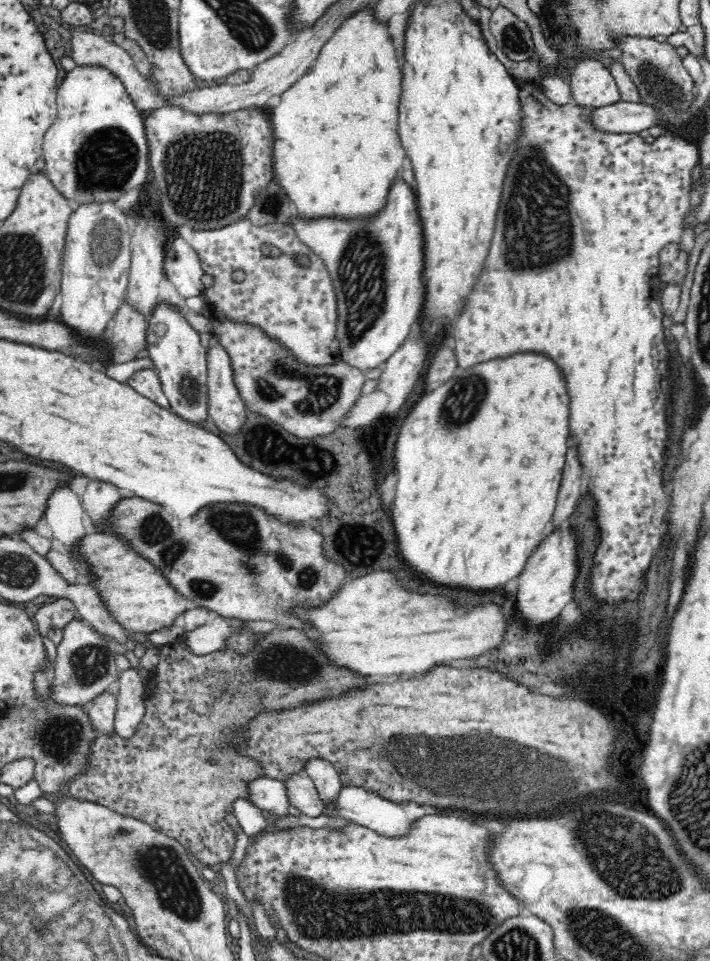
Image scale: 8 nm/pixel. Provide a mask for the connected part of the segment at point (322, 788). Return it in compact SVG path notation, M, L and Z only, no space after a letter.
M312 760L307 765L307 776L314 782L319 800L323 802L323 813L336 820L340 818L338 798L342 792L343 783L334 766L325 760Z

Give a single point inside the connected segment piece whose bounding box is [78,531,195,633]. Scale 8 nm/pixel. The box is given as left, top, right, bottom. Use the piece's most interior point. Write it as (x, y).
(139, 595)

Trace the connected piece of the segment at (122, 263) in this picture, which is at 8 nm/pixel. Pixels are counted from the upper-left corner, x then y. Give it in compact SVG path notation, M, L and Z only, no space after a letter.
M115 200L79 204L69 218L62 260L62 303L58 318L86 340L102 339L112 316L127 298L132 223Z

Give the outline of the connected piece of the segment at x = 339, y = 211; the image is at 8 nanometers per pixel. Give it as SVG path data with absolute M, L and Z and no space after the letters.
M376 3L343 19L322 45L307 73L283 92L280 103L268 111L273 130L274 181L286 191L300 217L367 217L374 214L374 210L386 202L386 190L404 160L404 148L398 136L402 71L389 22L376 17Z

